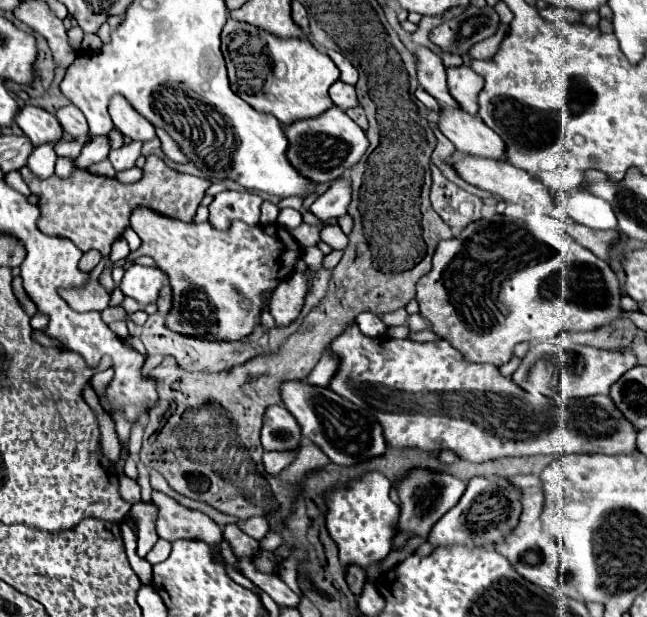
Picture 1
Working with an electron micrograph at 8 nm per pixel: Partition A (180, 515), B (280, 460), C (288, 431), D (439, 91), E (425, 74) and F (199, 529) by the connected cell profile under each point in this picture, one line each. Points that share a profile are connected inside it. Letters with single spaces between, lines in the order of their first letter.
A F
B
C
D E

